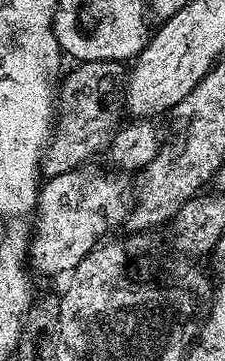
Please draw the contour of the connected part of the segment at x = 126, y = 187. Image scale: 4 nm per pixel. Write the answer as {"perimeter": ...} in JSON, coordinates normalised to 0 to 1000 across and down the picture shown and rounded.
{"perimeter":[[[422,460],[329,465],[307,482],[218,488],[187,501],[129,679],[129,731],[160,756],[307,759],[582,590],[600,560],[587,490],[542,471],[471,476],[458,465],[404,463]]]}

